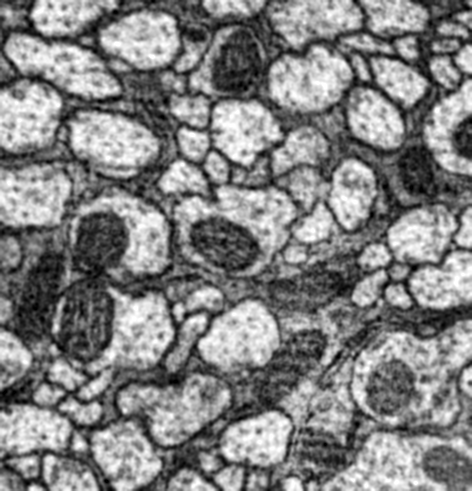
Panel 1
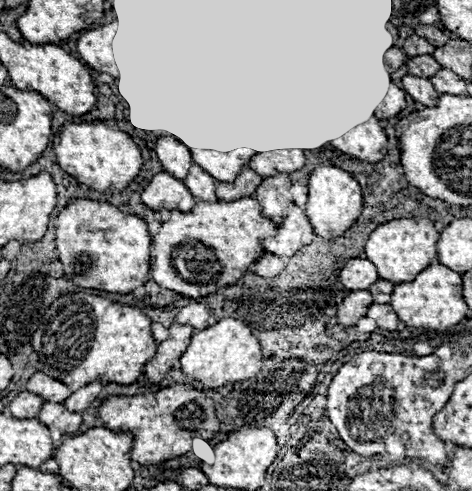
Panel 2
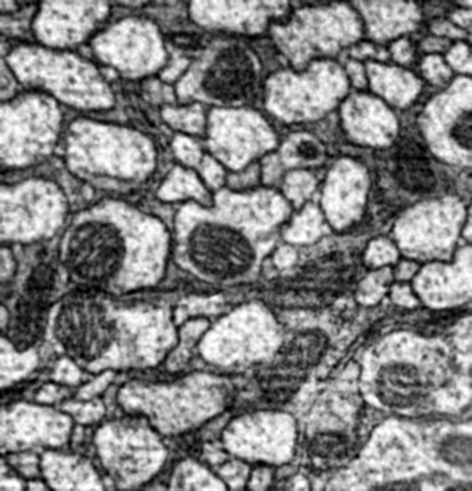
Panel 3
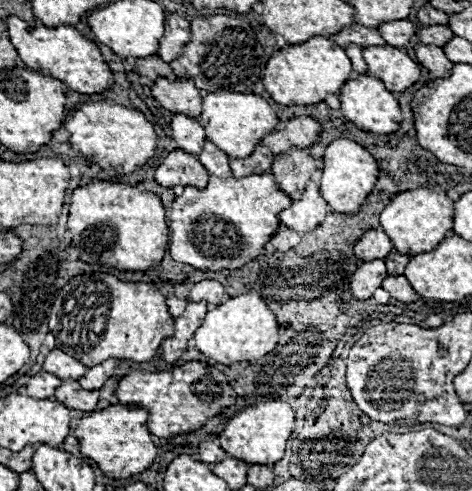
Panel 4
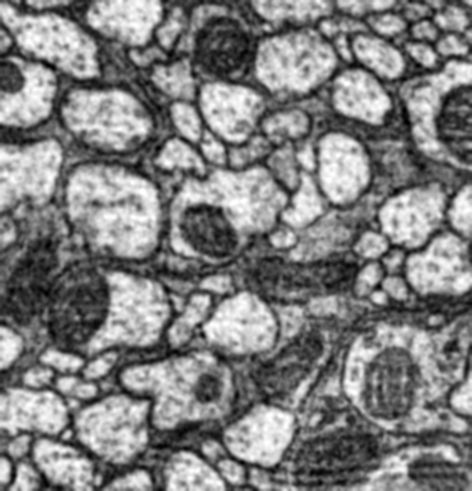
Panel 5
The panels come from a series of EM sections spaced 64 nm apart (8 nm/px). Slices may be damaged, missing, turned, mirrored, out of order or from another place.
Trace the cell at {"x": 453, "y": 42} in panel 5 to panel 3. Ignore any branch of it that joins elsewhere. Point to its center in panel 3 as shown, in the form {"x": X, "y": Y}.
{"x": 459, "y": 57}

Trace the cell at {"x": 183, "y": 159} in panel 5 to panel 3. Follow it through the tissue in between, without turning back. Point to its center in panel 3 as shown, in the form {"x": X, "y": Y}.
{"x": 182, "y": 184}

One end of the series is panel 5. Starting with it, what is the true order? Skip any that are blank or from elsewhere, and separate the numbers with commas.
5, 2, 4, 1, 3

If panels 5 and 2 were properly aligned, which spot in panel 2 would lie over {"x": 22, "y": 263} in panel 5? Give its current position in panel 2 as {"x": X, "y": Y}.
{"x": 15, "y": 287}

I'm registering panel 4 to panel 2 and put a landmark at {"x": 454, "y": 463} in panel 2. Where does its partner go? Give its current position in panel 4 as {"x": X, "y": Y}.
{"x": 471, "y": 429}

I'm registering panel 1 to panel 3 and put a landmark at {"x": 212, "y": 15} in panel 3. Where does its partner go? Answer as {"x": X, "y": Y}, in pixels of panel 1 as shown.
{"x": 225, "y": 9}

